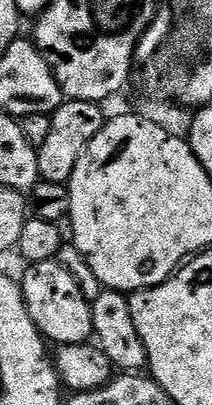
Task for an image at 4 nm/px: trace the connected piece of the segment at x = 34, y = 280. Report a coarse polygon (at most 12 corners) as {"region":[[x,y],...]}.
{"region":[[57,259],[21,276],[29,319],[55,347],[88,344],[91,302]]}

